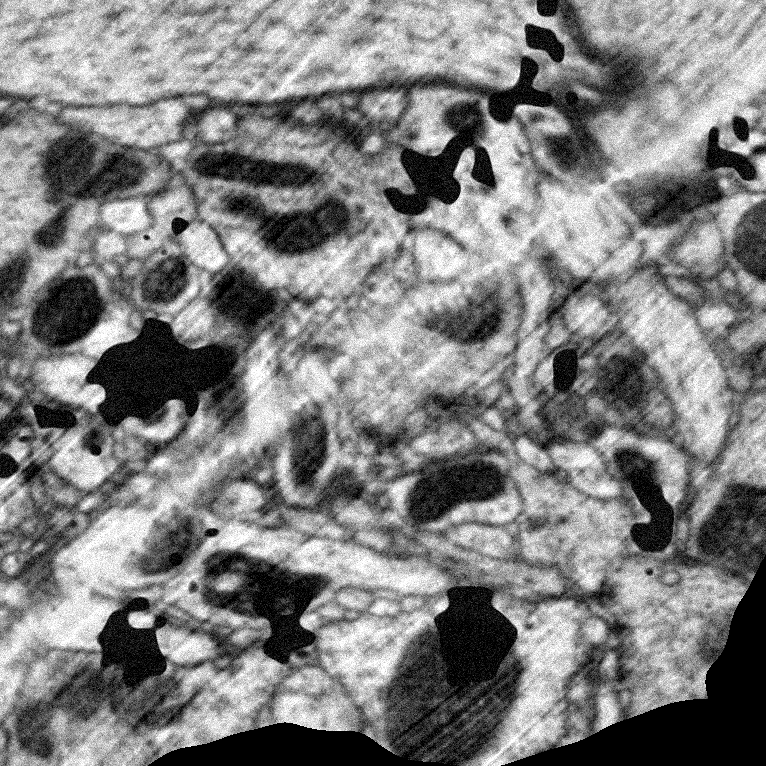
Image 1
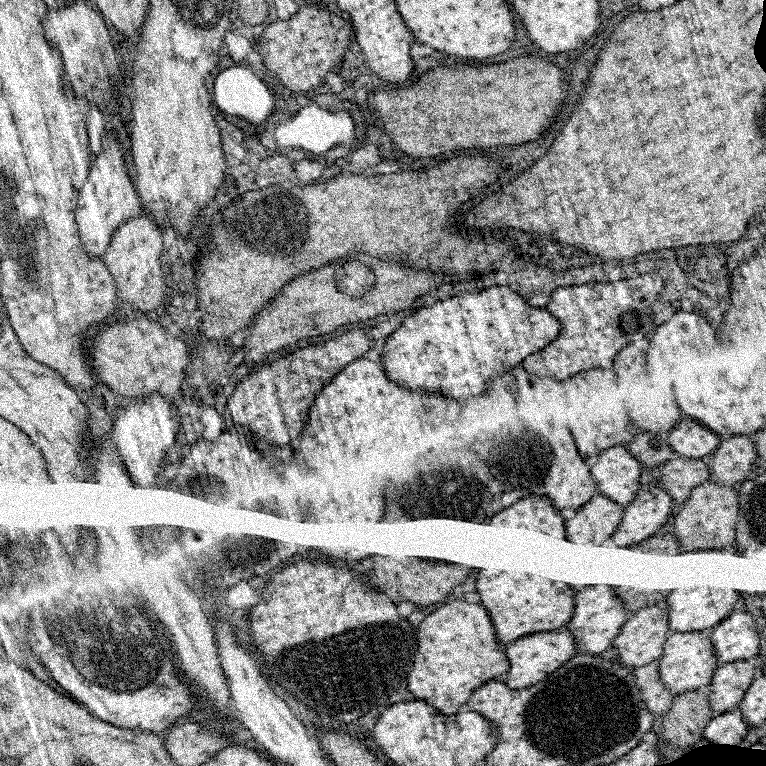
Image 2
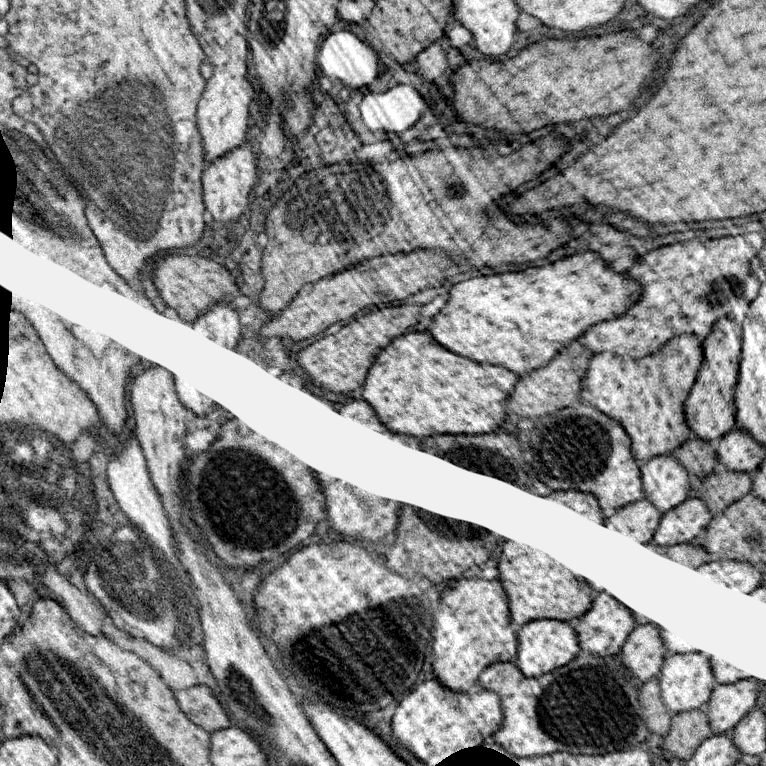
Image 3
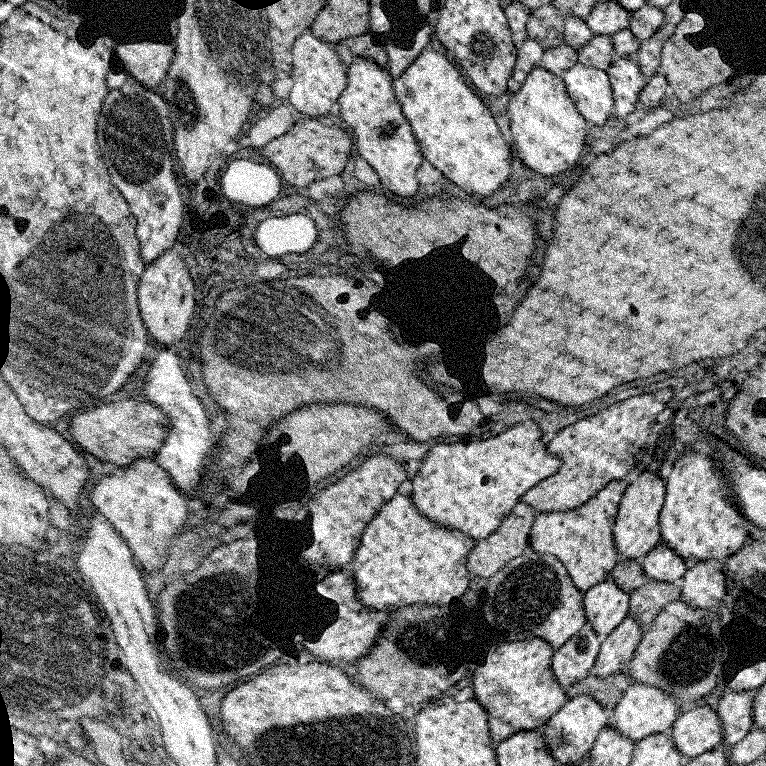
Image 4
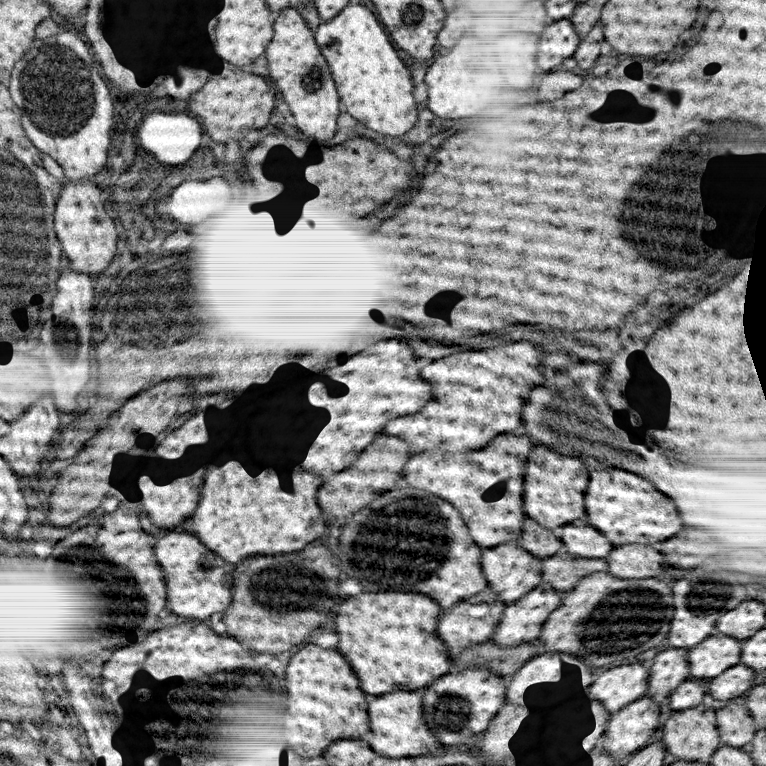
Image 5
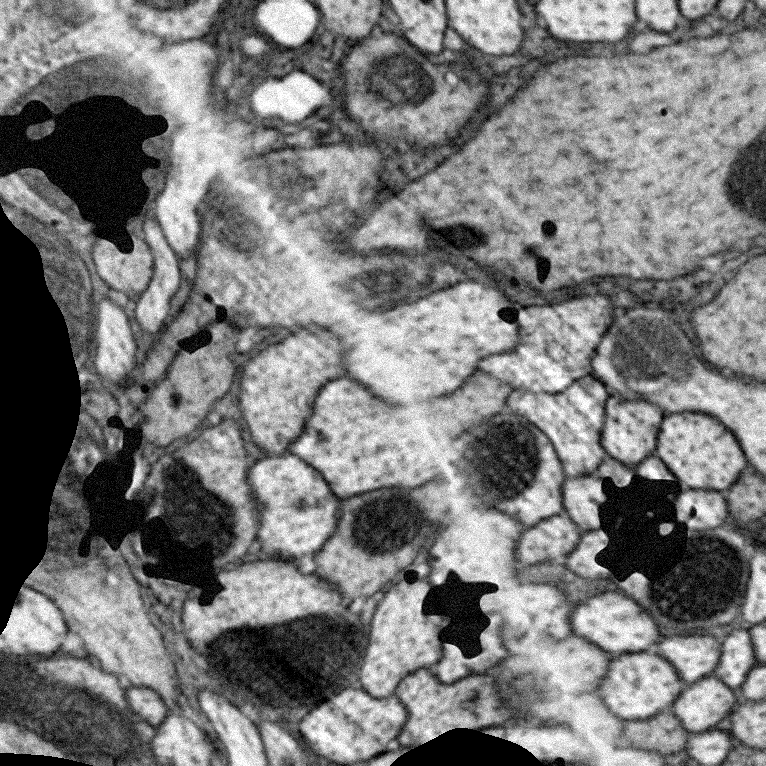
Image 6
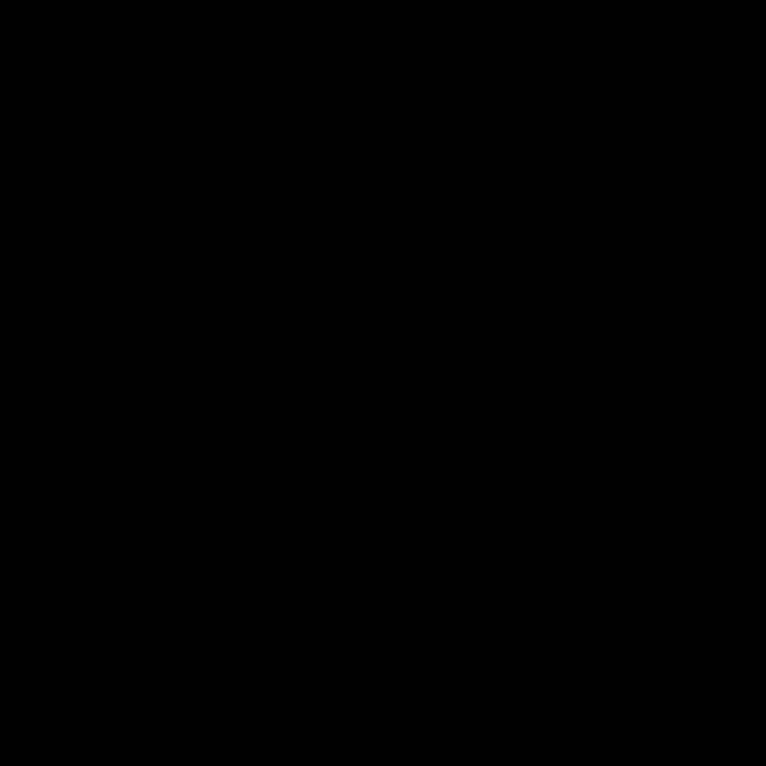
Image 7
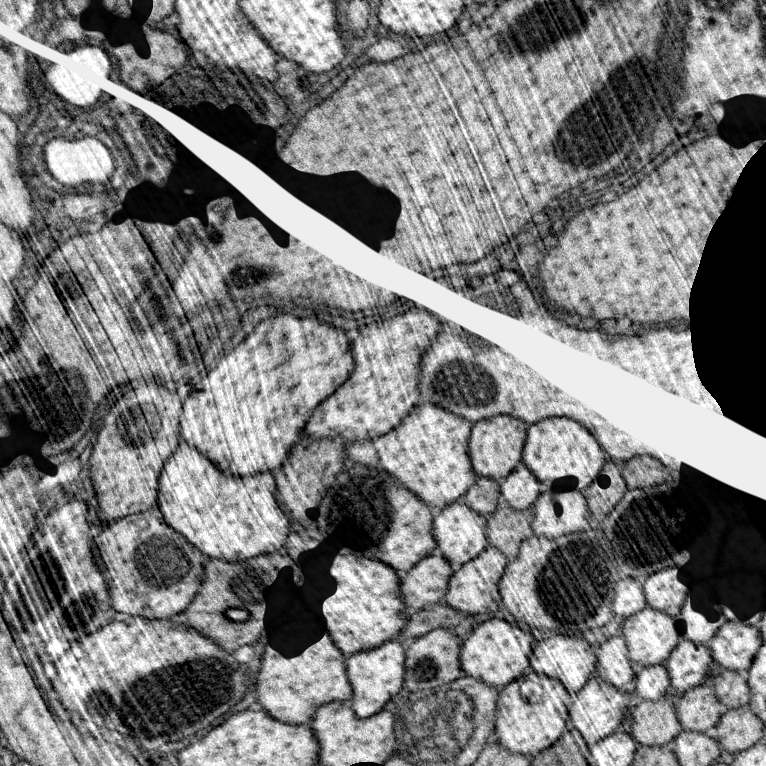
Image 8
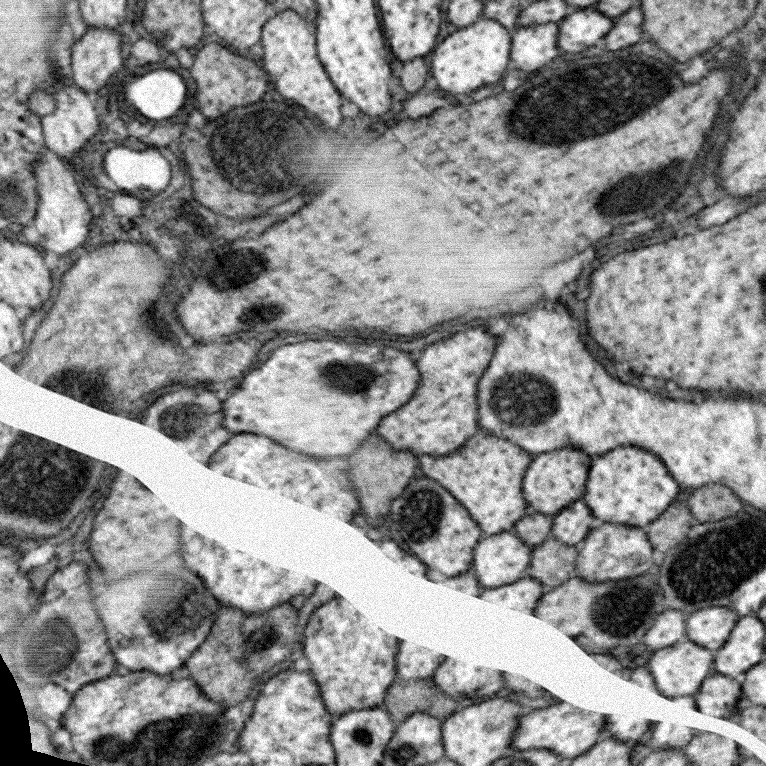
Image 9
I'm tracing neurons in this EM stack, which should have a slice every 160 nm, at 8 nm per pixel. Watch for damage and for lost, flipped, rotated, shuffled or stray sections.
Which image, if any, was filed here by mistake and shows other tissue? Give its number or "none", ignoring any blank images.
1

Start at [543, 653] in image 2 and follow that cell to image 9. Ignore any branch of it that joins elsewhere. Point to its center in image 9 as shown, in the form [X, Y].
[357, 742]

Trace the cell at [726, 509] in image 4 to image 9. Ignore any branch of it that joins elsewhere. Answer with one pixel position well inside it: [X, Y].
[629, 487]

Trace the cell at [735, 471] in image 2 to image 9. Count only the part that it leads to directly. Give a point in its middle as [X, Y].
[612, 553]

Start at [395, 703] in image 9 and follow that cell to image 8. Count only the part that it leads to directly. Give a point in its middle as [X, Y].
[442, 615]

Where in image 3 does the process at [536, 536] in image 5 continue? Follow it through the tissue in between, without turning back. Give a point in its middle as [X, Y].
[695, 457]

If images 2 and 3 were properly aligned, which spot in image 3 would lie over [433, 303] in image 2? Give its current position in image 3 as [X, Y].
[515, 271]

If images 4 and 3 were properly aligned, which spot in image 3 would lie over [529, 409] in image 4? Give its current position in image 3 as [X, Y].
[566, 243]

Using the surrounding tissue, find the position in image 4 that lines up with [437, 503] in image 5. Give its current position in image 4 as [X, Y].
[538, 565]

